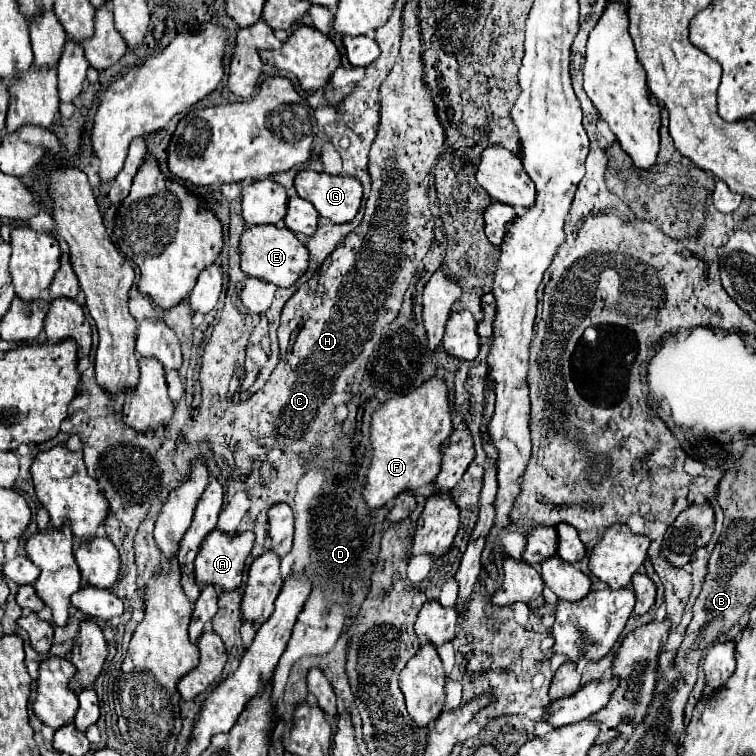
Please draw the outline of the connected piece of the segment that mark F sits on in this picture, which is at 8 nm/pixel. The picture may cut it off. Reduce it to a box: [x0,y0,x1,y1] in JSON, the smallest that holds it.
[363,376,453,508]

